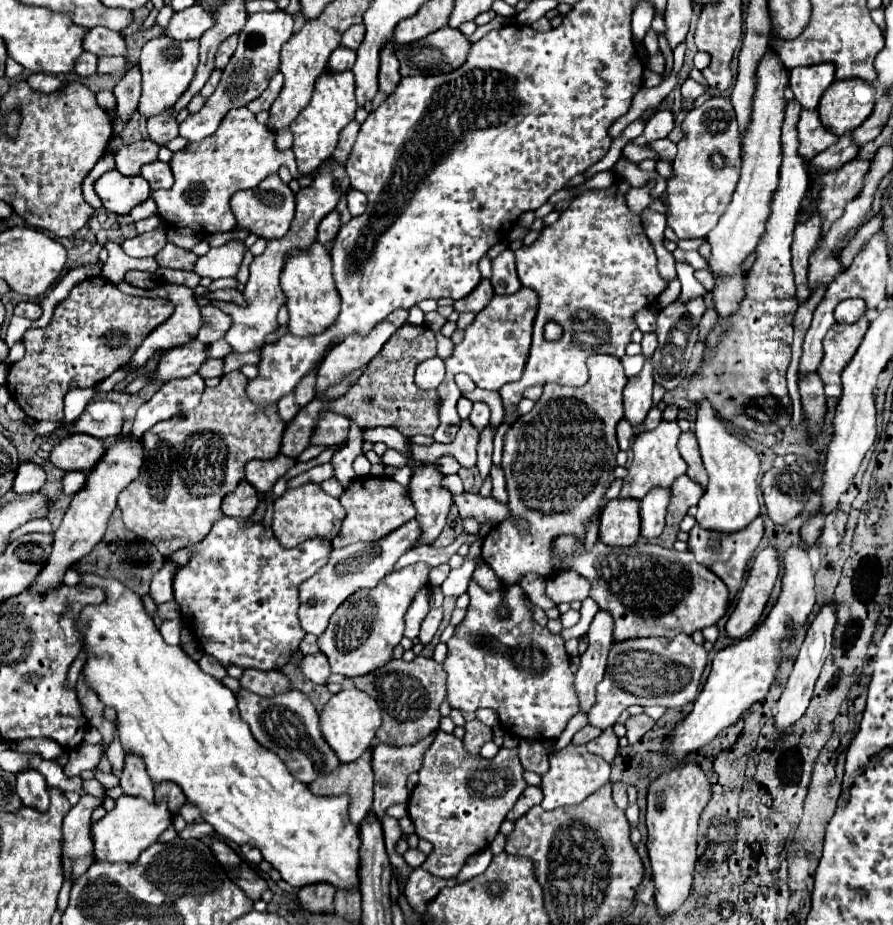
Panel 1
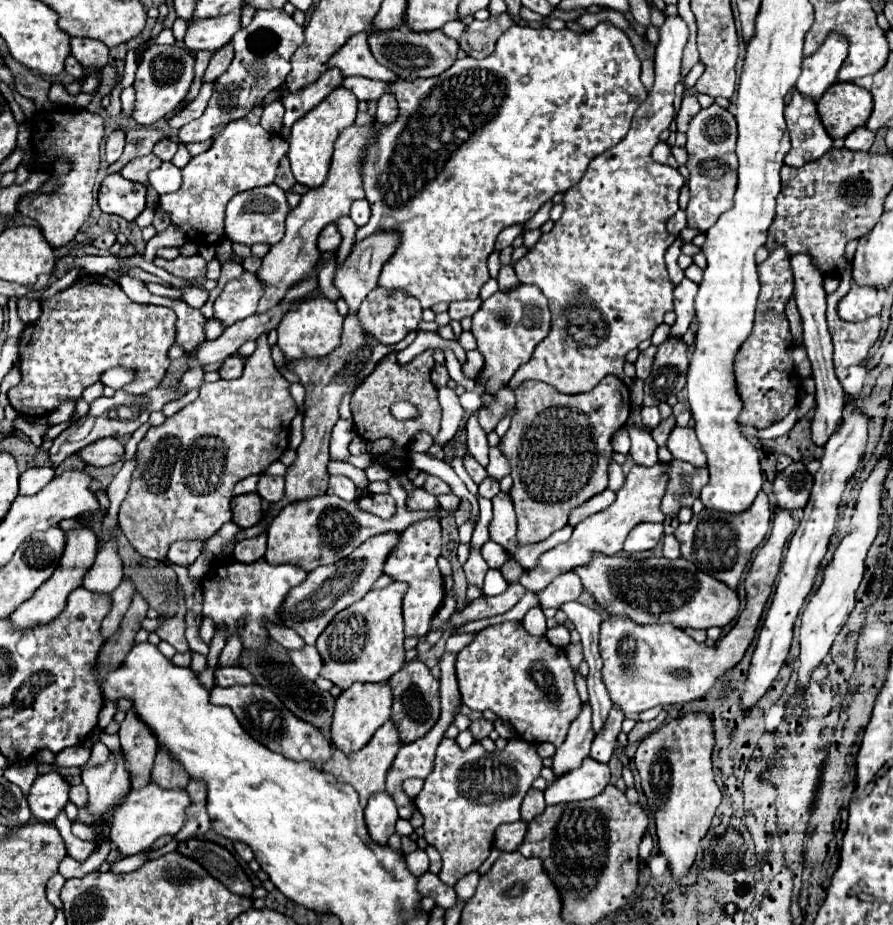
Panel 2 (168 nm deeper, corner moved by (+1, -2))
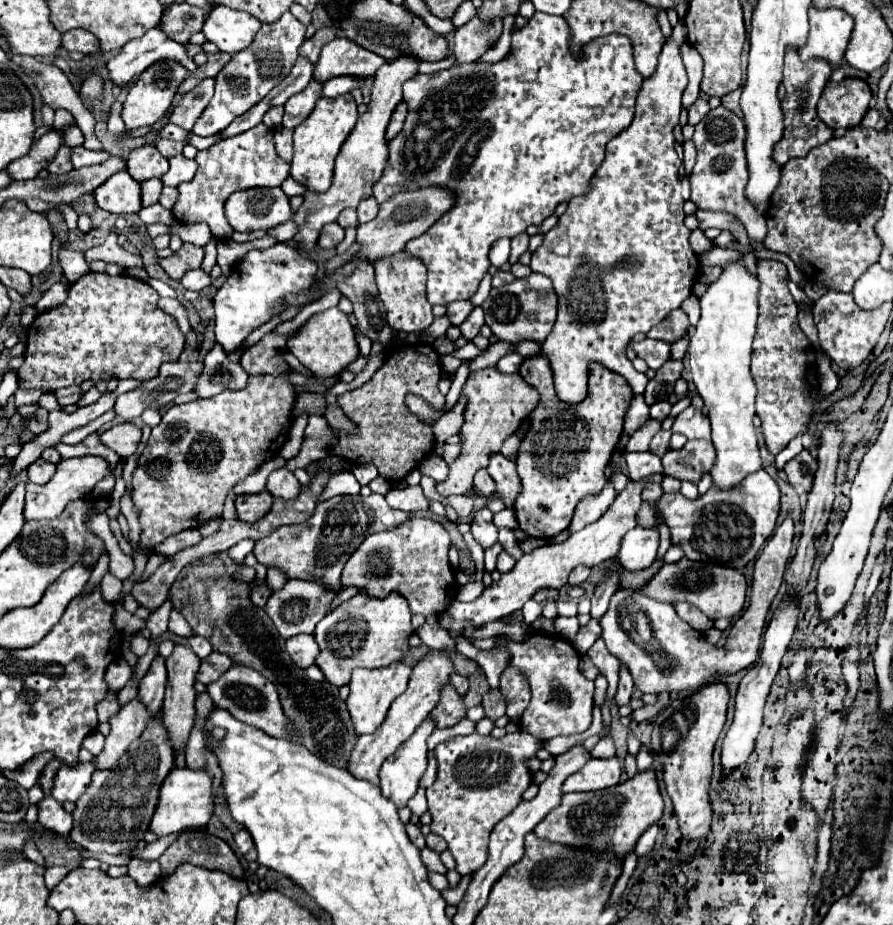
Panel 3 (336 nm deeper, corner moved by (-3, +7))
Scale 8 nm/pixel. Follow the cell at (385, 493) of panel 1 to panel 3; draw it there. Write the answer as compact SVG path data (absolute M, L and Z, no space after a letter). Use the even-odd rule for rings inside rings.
M395 487L391 491L385 493L385 501L389 503L389 507L393 509L401 509L401 511L417 511L417 509L427 509L429 501L425 499L421 487Z

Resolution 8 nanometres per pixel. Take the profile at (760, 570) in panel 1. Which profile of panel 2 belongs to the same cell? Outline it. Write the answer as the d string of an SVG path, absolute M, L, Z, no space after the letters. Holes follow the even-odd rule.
M779 510L773 520L773 530L769 540L759 548L751 570L745 578L747 606L739 614L737 624L729 630L727 636L719 640L715 648L697 644L681 628L673 624L635 624L625 616L609 616L603 620L599 652L603 658L603 682L607 692L625 716L639 714L643 710L665 706L665 704L685 704L697 698L703 698L707 690L731 668L735 668L749 644L755 638L755 630L761 620L761 612L771 596L775 576L781 568L781 552L785 542L795 530L795 522L789 512Z

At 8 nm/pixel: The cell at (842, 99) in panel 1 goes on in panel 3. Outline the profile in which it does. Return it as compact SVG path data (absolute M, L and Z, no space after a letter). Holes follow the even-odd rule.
M845 77L841 83L829 81L819 99L817 113L831 129L857 127L871 105L873 93L863 79Z

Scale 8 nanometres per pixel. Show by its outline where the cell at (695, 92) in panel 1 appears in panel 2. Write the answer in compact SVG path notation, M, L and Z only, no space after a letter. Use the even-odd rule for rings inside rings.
M685 94L683 102L681 102L681 108L677 112L677 130L687 132L691 118L697 116L699 110L701 110L701 104L697 102L697 98L693 94Z

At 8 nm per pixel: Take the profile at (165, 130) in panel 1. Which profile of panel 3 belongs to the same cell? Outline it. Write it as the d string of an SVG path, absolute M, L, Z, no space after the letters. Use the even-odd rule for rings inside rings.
M159 139L157 141L157 149L159 149L159 153L163 155L163 157L175 157L175 155L179 155L181 151L183 151L183 141L169 141L169 139Z

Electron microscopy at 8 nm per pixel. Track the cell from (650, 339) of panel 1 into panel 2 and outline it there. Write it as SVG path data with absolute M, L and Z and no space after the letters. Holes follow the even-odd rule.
M649 346L647 350L643 350L635 362L635 368L637 368L637 378L645 380L649 376L649 370L651 370L651 364L653 364L653 356L655 356L655 346Z

